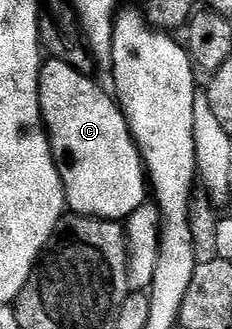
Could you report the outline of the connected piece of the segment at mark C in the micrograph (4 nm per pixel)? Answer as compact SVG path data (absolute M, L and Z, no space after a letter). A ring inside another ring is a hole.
M47 58L42 65L42 76L40 77L40 105L42 106L42 121L50 136L50 152L54 154L54 164L58 166L58 172L62 178L62 186L66 189L66 205L74 215L90 215L94 219L113 219L115 221L125 221L129 219L133 211L141 203L148 199L148 176L142 161L142 155L134 143L134 136L130 134L130 126L122 116L122 109L117 102L107 92L103 91L97 82L90 80L91 76L85 71L78 71L65 58Z

